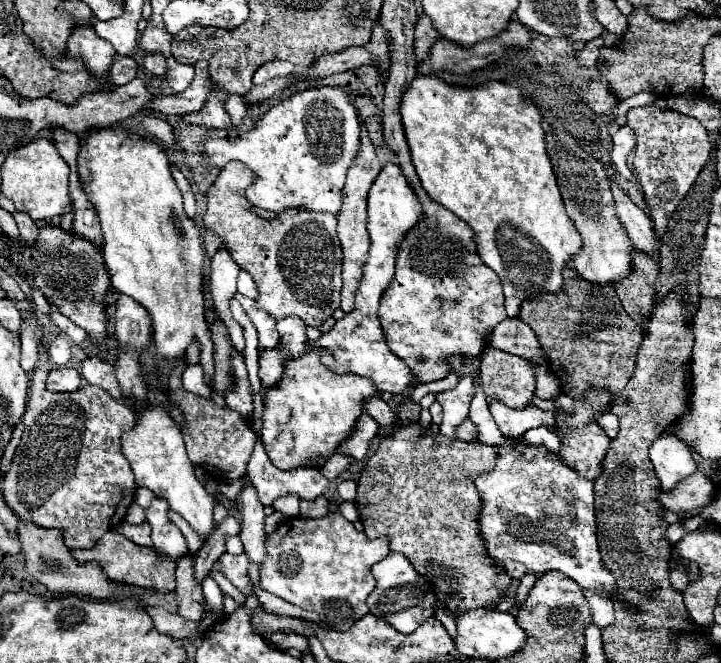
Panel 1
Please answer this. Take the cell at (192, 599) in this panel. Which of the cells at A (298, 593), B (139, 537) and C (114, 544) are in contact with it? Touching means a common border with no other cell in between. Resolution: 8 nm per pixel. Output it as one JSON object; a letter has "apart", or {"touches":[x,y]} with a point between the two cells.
{"A":"apart","B":"apart","C":{"touches":[175,576]}}

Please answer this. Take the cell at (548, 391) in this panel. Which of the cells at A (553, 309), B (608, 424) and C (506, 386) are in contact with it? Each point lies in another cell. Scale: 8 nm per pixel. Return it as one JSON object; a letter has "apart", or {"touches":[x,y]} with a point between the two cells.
{"A":{"touches":[556,377]},"B":"apart","C":{"touches":[534,380]}}

